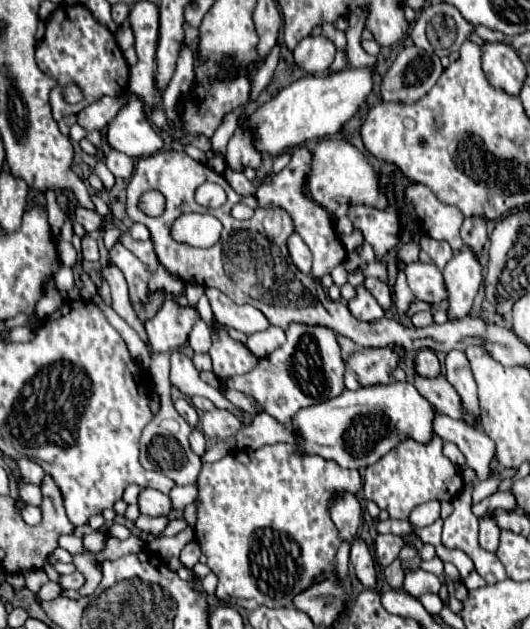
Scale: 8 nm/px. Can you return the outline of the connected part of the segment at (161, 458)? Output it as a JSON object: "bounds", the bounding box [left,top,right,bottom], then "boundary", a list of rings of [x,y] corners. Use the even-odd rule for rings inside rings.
{"bounds":[141,352,201,486],"boundary":[[[169,352],[167,354],[151,354],[149,374],[151,374],[155,390],[161,396],[161,410],[153,416],[153,420],[145,426],[145,430],[141,434],[141,464],[147,470],[157,470],[157,472],[165,474],[177,486],[193,484],[199,476],[199,470],[201,470],[201,458],[197,454],[193,454],[193,450],[189,448],[189,442],[187,442],[191,426],[173,408],[171,384],[169,384]]]}

